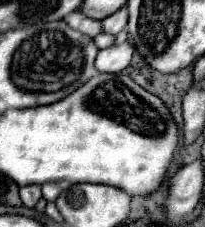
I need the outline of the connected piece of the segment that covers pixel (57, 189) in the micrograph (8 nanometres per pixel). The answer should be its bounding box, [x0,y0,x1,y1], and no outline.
[42,181,70,201]

